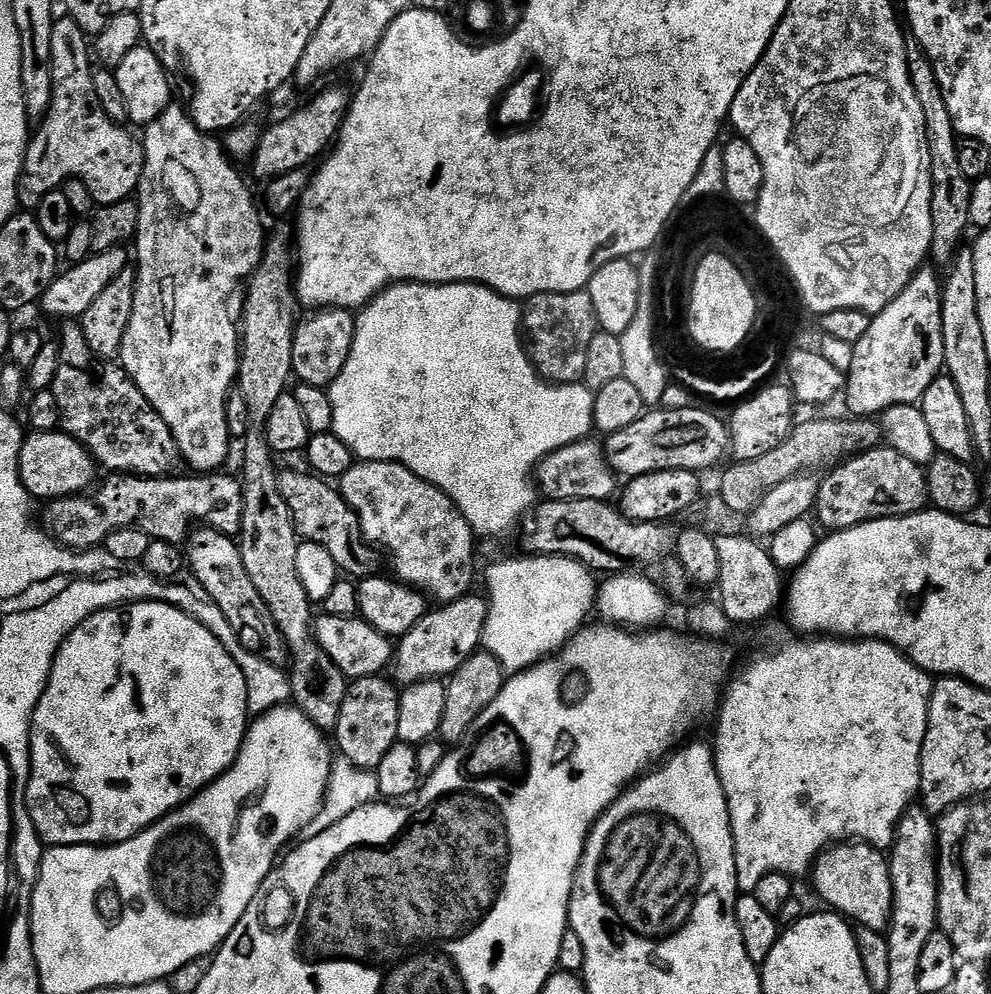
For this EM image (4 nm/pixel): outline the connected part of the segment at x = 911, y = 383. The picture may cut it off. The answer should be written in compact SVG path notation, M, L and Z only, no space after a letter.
M925 266L880 312L872 316L870 330L855 345L853 361L846 373L848 408L853 417L876 418L890 406L919 405L930 390L930 382L941 375L944 368L942 346L941 277L937 269Z

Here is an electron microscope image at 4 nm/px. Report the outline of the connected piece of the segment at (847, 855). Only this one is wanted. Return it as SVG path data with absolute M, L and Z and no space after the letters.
M841 842L825 848L810 869L812 884L831 911L855 922L859 927L884 934L892 923L892 875L889 857L879 848L859 842Z

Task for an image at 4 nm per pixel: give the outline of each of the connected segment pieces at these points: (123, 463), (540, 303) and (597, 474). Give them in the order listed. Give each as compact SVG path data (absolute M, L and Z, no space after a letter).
M79 323L61 324L64 325L61 326L60 337L58 337L60 365L50 389L54 398L58 398L60 428L74 437L101 469L109 468L107 470L109 473L153 478L164 478L175 473L176 463L179 465L182 460L176 439L174 434L170 434L170 426L166 426L166 422L162 422L154 406L150 406L146 394L138 390L138 386L119 363L94 362L92 351L86 342L86 334L82 334Z
M587 290L578 292L543 292L528 297L522 308L522 339L528 349L528 358L545 380L554 384L575 384L583 381L586 370L586 354L590 342L598 330L594 302L590 302Z
M585 438L570 446L554 450L542 458L534 469L534 479L538 492L544 500L603 500L611 501L617 495L617 473L608 465L608 453L605 445L593 438Z

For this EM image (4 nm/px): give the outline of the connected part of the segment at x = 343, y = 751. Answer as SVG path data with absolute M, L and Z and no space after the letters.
M378 675L352 680L346 690L346 698L342 698L342 710L338 713L338 722L334 729L336 744L340 747L338 749L339 755L354 762L354 766L359 768L375 770L378 762L382 762L382 758L390 751L390 746L397 744L400 738L398 734L398 706L400 705L401 689L391 679L388 679L389 681L384 679L383 675Z

